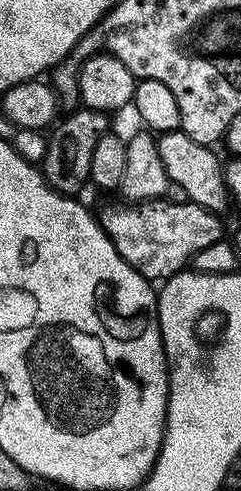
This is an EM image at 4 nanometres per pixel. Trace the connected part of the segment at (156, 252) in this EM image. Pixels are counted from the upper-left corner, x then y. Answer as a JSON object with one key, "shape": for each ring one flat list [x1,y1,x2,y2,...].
{"shape":[[168,199,147,200,138,207,133,203,118,203,109,205,99,213,101,230,111,239,115,251,126,261,140,277,150,283,161,283,177,273,182,272,192,262,193,254,203,248,211,247,216,241,222,240,221,220,218,214,204,209,201,205,194,205,192,201,182,200,182,205,172,205]]}

